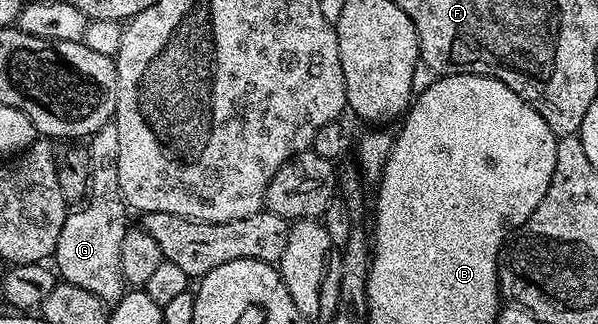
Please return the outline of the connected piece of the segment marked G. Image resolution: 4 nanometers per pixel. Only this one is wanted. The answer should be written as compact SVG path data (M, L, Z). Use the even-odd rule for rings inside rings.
M116 123L104 124L98 132L93 133L87 144L87 163L89 194L84 203L74 207L66 215L63 230L59 230L55 268L64 283L83 286L83 290L91 290L91 294L95 294L95 298L99 298L106 306L113 306L127 291L127 283L123 271L120 270L120 243L127 229L125 223L127 205L119 190L119 134Z

